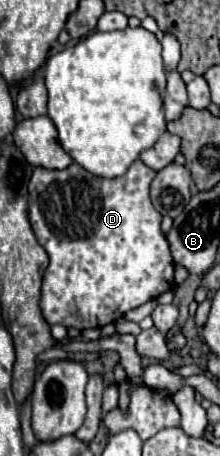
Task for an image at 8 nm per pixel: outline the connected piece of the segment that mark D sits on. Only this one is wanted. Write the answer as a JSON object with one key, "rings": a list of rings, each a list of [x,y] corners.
{"rings":[[[135,160],[119,178],[99,178],[79,164],[65,170],[47,170],[37,166],[29,180],[29,220],[37,242],[49,256],[49,266],[43,276],[41,312],[49,324],[73,326],[77,330],[101,328],[117,322],[127,310],[133,310],[173,286],[173,258],[167,240],[161,232],[161,214],[151,206],[149,184],[155,170]]]}

